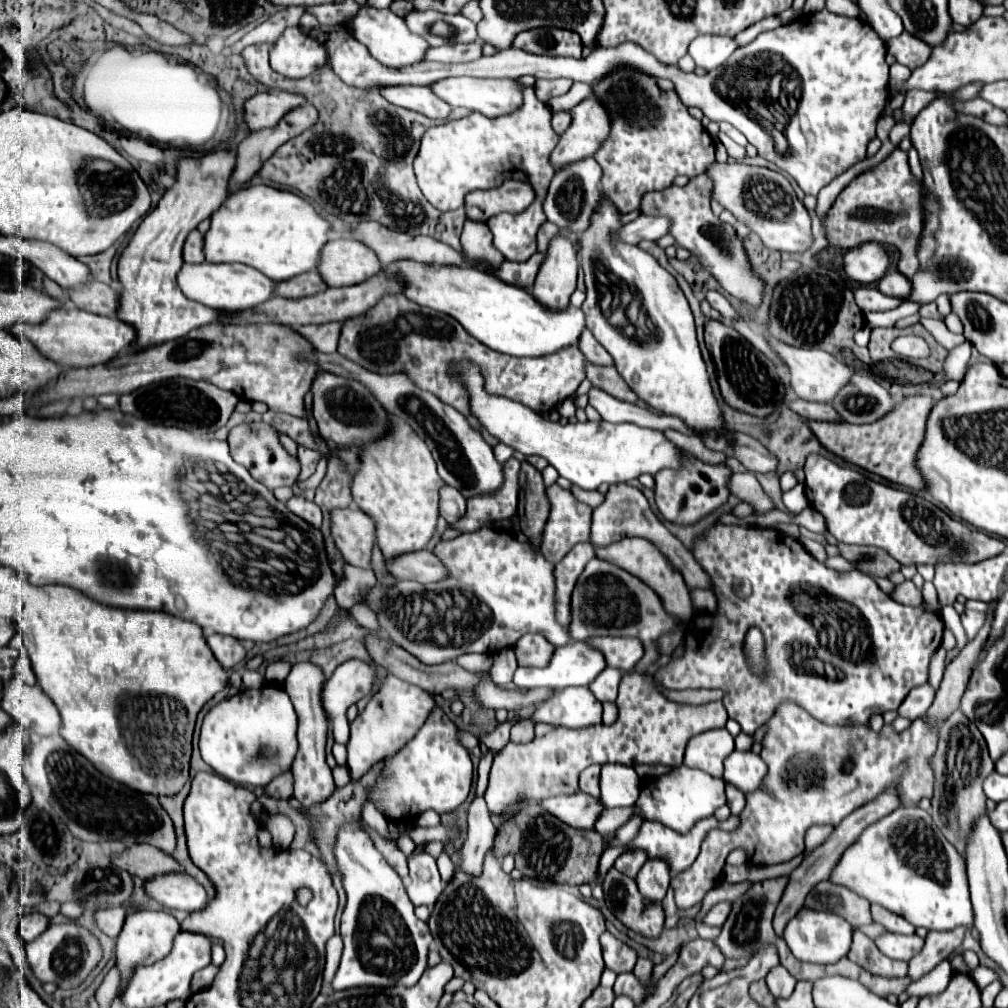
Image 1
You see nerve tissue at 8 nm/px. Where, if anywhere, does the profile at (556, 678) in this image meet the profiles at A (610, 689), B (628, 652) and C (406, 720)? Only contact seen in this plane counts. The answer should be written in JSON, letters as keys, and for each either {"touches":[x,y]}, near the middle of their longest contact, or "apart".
{"A":{"touches":[596,676]},"B":{"touches":[597,650]},"C":"apart"}

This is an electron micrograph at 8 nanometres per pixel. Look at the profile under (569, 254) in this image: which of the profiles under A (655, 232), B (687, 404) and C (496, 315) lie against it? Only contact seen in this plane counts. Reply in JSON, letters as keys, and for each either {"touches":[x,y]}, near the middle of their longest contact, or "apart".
{"A":"apart","B":{"touches":[577,258]},"C":{"touches":[544,303]}}

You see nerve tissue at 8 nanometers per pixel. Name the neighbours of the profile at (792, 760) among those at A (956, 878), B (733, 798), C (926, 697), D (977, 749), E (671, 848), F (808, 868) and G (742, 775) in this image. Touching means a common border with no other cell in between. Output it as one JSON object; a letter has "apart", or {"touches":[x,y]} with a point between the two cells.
{"A":{"touches":[909,805]},"B":{"touches":[745,804]},"C":{"touches":[918,716]},"D":{"touches":[932,763]},"E":{"touches":[704,838]},"F":{"touches":[870,802]},"G":{"touches":[763,779]}}

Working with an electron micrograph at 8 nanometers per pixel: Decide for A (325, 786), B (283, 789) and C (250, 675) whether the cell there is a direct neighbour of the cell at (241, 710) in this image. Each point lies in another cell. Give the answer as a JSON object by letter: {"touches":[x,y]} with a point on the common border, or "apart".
{"A":{"touches":[298,723]},"B":{"touches":[276,776]},"C":{"touches":[254,687]}}

